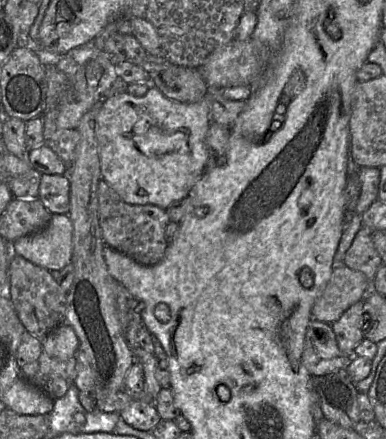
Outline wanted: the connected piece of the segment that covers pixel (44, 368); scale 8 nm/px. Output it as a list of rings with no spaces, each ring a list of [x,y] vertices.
[[[42,351],[39,358],[20,368],[20,378],[35,386],[52,400],[63,397],[74,384],[76,358],[61,360]]]

